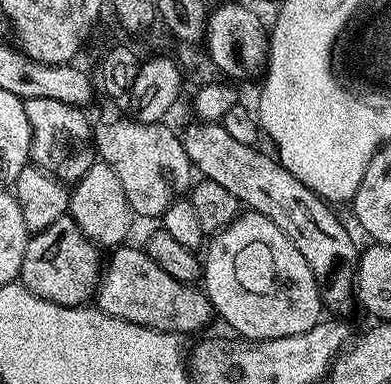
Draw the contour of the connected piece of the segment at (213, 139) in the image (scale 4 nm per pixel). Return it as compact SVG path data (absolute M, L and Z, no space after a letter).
M194 122L181 132L181 142L192 169L200 177L217 182L239 200L244 209L261 214L297 246L301 258L309 262L313 278L317 278L324 309L331 314L343 314L353 308L355 266L359 252L351 241L345 225L339 221L334 207L320 199L293 174L289 174L276 159L258 152L256 145L246 145L231 138L222 123Z

